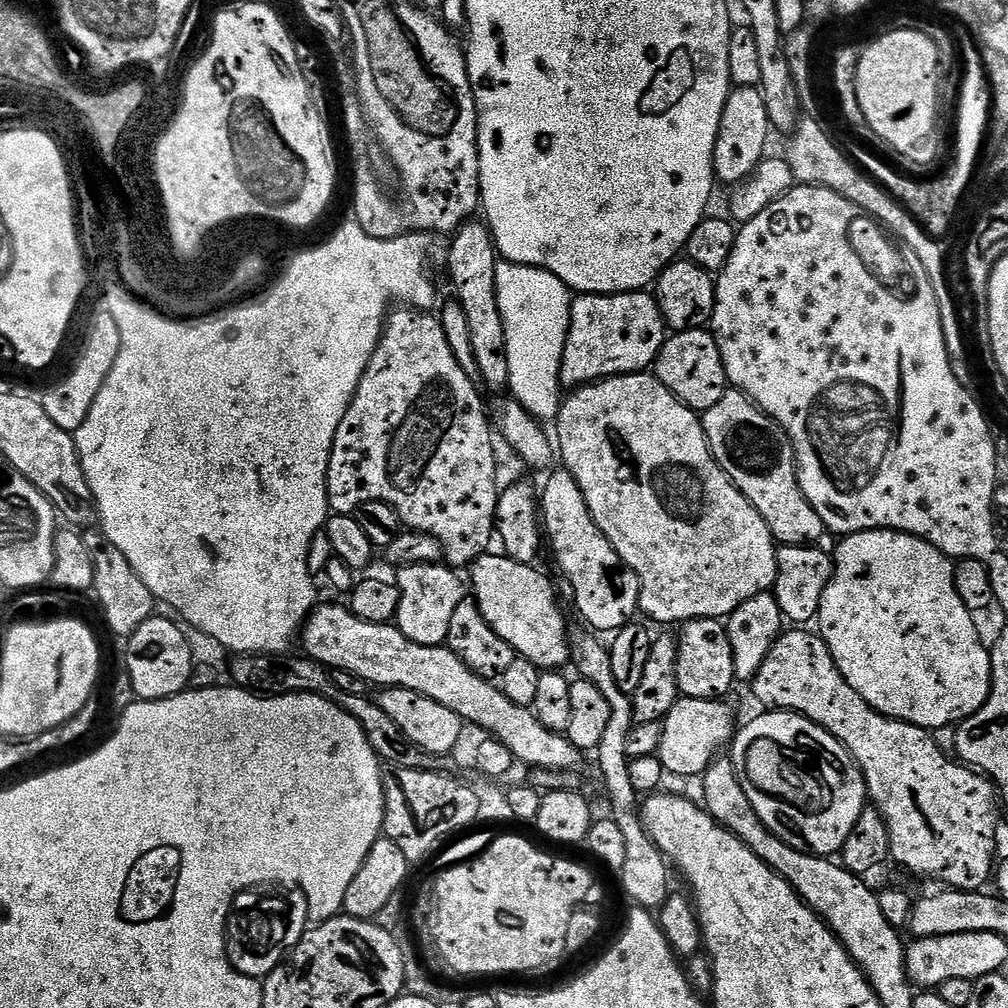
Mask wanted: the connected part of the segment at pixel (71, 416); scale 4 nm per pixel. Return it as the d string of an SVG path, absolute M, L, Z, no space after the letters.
M104 310L92 324L88 332L88 341L76 360L76 365L68 372L65 380L57 382L42 395L42 403L50 422L62 426L62 430L75 434L86 422L86 414L90 414L90 406L94 406L94 398L98 398L98 390L110 378L110 370L114 370L114 362L118 362L118 350L122 346L122 334L118 334L118 322L114 322L111 314Z

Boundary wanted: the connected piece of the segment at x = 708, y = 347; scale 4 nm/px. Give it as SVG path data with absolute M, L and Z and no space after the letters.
M695 328L689 332L672 332L667 337L654 365L654 375L666 390L673 392L687 408L702 414L718 403L724 392L729 391L728 375L722 366L722 354L711 331Z

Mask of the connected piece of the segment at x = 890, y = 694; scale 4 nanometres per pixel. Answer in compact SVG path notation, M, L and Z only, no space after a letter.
M875 528L869 532L854 532L843 537L837 543L836 555L832 565L832 577L822 594L822 606L818 617L819 635L823 636L838 670L858 690L858 694L870 707L878 710L889 720L905 720L919 728L937 730L947 724L955 725L965 716L972 716L988 701L992 689L992 654L987 643L980 641L980 632L976 629L977 617L968 609L966 602L958 595L958 586L954 586L956 573L953 561L938 551L930 542L920 536L911 536L905 532L893 532L890 528Z

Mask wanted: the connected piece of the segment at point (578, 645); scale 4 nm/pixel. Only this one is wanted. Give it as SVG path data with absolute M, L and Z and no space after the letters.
M573 631L570 636L570 660L576 663L575 675L581 680L594 682L598 690L606 697L606 703L610 705L610 723L606 725L606 731L602 742L596 748L594 759L600 763L600 776L604 779L604 788L612 799L612 812L610 818L622 830L626 838L626 863L618 869L620 884L624 887L626 895L632 899L631 903L637 908L659 910L660 907L673 895L672 876L673 869L670 867L668 857L658 850L658 846L650 838L644 821L640 819L639 811L642 807L642 800L634 790L630 782L630 759L626 752L626 742L630 738L633 728L632 719L632 698L631 695L622 692L618 686L617 679L613 675L611 665L611 654L609 645L603 644L599 635L591 631Z

